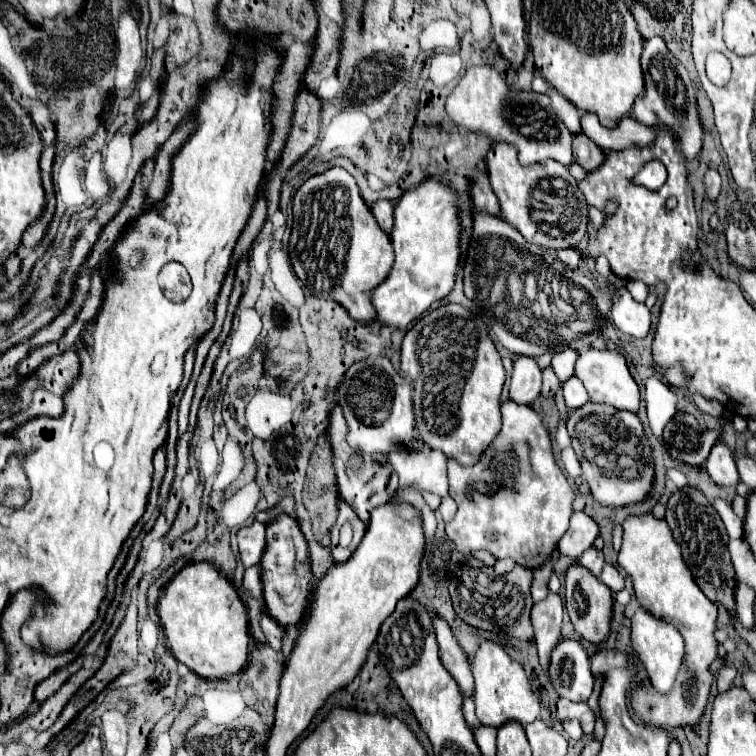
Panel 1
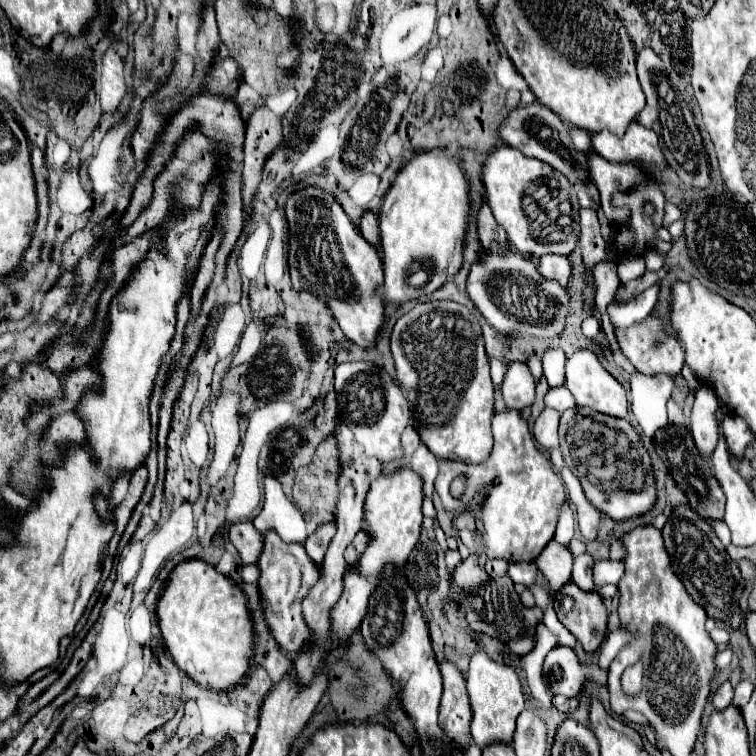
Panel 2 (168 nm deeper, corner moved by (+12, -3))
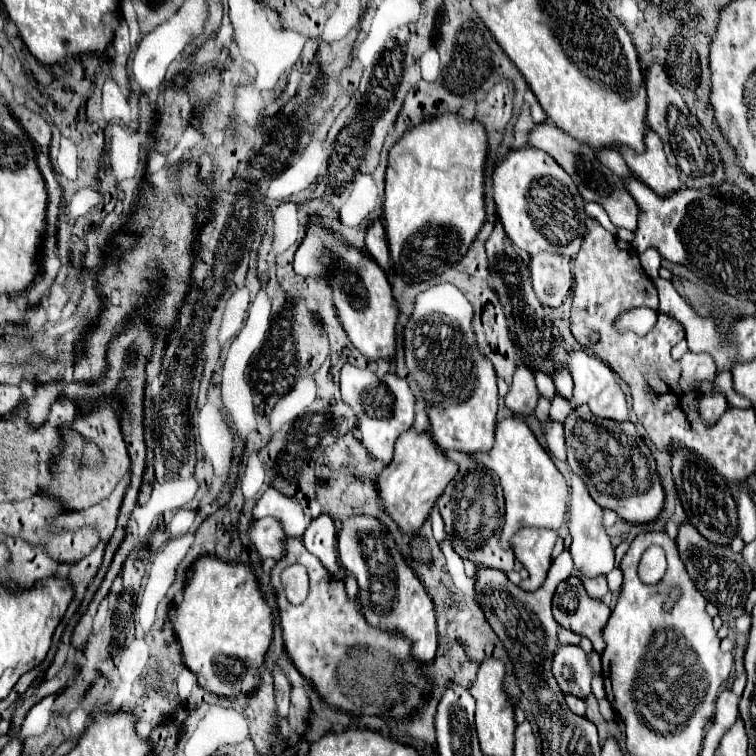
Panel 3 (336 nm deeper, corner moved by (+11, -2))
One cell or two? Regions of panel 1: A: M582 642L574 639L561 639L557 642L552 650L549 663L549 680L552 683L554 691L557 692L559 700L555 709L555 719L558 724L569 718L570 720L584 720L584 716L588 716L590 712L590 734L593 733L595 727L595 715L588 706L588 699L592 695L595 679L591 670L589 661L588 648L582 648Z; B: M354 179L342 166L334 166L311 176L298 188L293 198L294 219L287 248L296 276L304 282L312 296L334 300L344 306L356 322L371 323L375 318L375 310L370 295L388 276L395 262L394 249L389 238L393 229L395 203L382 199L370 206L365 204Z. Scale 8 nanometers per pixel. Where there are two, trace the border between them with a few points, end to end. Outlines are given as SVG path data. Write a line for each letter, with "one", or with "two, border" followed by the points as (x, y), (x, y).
A: two, border (559, 698), (565, 697), (571, 701), (586, 702)
B: two, border (370, 206), (373, 218), (388, 235)

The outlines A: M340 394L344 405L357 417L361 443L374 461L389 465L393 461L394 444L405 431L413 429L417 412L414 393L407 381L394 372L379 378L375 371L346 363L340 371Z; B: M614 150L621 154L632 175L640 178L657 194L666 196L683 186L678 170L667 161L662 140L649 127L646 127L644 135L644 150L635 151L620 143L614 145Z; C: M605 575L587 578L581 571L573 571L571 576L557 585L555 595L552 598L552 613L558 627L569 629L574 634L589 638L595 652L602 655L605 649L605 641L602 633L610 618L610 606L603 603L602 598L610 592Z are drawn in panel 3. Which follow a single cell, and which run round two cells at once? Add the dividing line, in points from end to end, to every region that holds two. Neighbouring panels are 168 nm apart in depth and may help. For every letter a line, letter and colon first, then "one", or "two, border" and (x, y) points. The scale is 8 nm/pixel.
A: one
B: one
C: two, border (576, 571), (575, 573), (585, 592), (591, 597), (601, 599)

